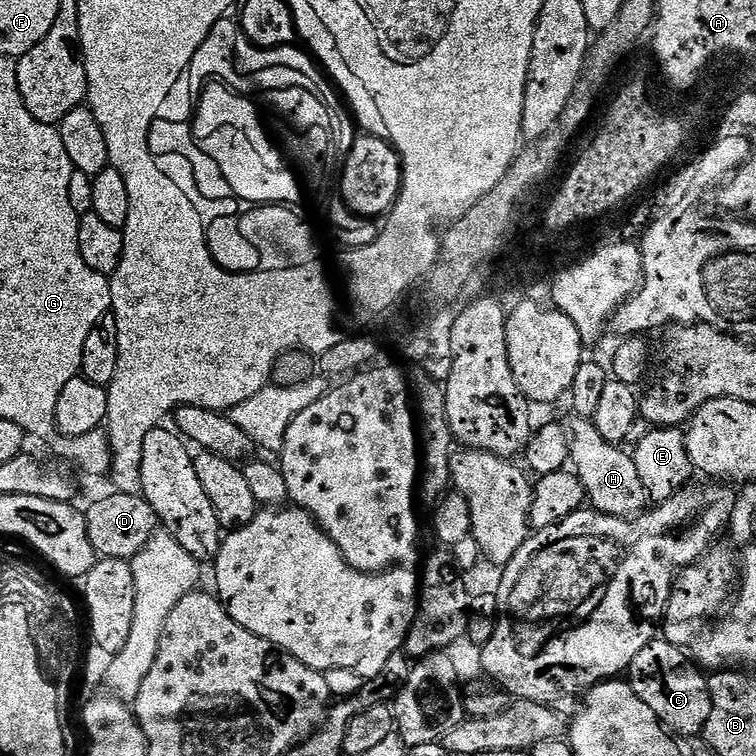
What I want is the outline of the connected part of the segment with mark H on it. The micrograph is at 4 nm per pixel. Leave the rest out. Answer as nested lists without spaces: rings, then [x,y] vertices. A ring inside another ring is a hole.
[[[576,418],[570,424],[570,460],[581,486],[584,487],[586,500],[597,512],[608,516],[631,518],[647,509],[650,501],[638,478],[638,466],[634,466],[631,455],[618,444],[606,442],[602,434],[592,425],[591,419]]]

